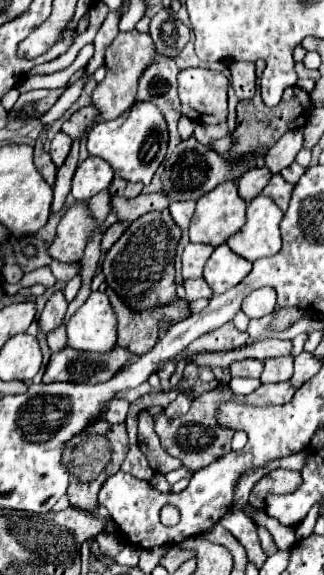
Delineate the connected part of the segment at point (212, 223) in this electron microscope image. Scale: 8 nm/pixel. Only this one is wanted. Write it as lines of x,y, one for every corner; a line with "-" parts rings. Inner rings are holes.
225,182
197,200
189,226
189,238
195,244
219,246
243,224
245,202
237,194
237,184

